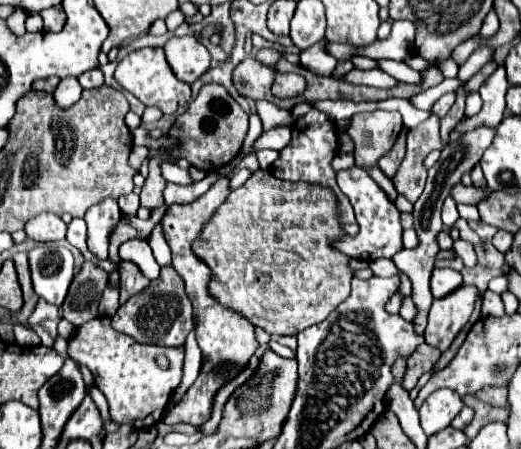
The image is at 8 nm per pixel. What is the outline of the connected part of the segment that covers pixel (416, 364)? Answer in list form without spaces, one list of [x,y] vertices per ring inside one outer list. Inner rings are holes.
[[[422,343],[418,347],[418,351],[414,351],[414,355],[410,355],[410,359],[406,361],[406,375],[402,379],[402,387],[406,391],[412,391],[416,387],[418,379],[436,365],[440,355],[442,355],[442,351],[438,351],[436,347],[430,347],[428,343]]]

